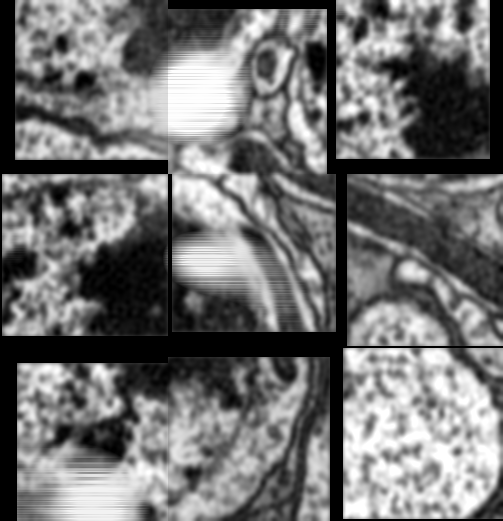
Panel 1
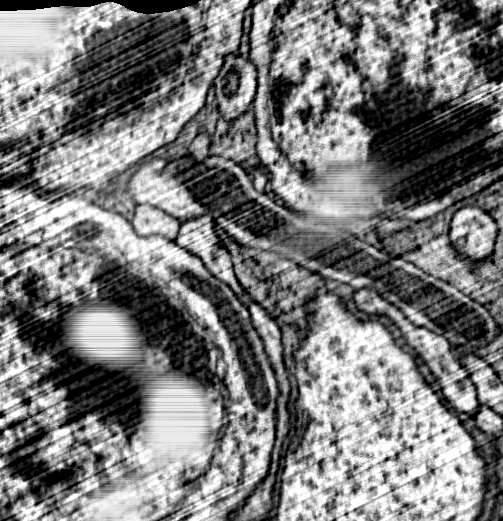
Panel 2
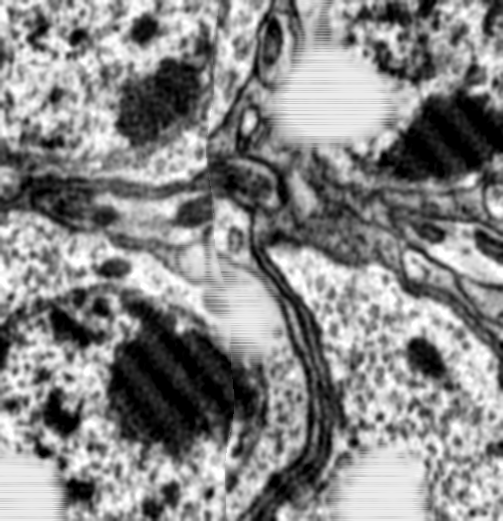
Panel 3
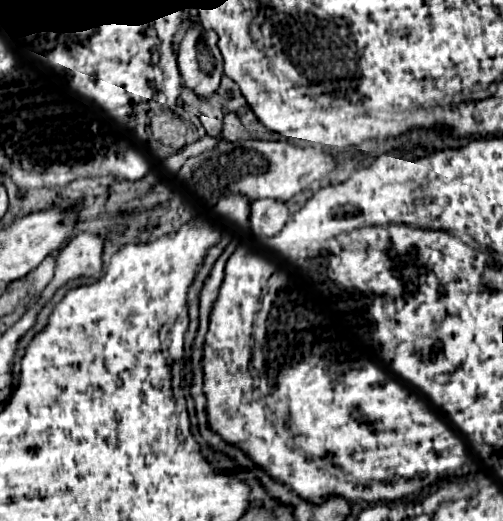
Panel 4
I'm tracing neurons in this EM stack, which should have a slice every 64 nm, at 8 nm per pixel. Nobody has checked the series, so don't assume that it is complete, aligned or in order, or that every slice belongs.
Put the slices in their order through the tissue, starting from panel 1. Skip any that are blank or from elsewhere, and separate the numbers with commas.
1, 2, 4, 3

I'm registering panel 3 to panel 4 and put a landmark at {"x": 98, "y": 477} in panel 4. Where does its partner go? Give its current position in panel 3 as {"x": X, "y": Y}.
{"x": 429, "y": 490}

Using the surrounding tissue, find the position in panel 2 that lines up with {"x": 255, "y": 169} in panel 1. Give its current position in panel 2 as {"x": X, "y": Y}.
{"x": 221, "y": 199}

